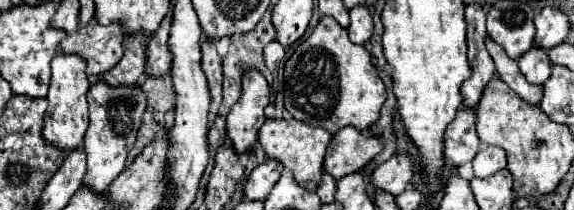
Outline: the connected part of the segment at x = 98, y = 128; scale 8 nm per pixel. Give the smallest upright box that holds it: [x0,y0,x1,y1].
[84,79,146,191]

